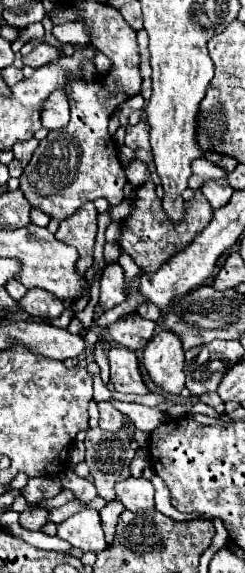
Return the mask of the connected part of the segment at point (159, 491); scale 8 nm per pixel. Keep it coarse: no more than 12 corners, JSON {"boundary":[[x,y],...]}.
{"boundary":[[156,474],[155,509],[176,521],[190,521],[201,513],[180,513],[170,503],[170,492]]}

